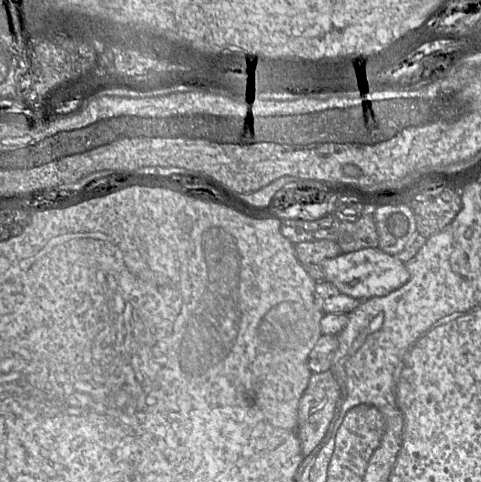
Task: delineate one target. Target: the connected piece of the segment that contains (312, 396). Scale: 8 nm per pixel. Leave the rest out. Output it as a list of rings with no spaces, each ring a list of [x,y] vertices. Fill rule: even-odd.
[[[331,371],[312,374],[298,406],[297,436],[304,457],[317,450],[333,422],[341,398]]]

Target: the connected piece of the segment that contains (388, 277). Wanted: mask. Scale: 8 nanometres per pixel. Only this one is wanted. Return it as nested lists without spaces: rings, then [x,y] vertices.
[[[377,247],[341,253],[336,257],[321,261],[318,265],[324,272],[324,280],[332,283],[340,292],[361,301],[385,296],[409,280],[405,263],[400,261],[396,255],[385,253]]]

